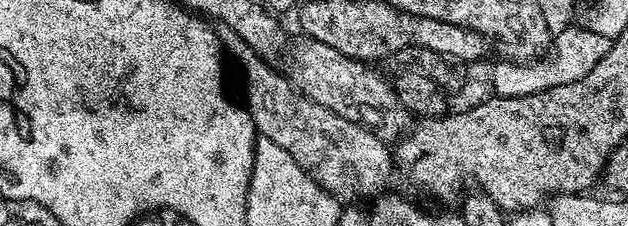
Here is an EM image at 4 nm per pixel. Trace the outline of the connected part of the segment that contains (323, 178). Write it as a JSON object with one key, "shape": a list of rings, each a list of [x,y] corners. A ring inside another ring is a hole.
{"shape":[[[222,27],[220,31],[223,48],[230,51],[238,58],[242,71],[246,74],[246,99],[248,110],[254,116],[254,130],[263,139],[271,139],[276,145],[280,145],[304,169],[317,181],[320,186],[329,192],[334,198],[350,203],[356,201],[361,194],[372,195],[378,192],[390,179],[390,167],[392,171],[392,151],[387,144],[370,129],[359,123],[348,121],[339,114],[320,105],[296,90],[293,83],[277,66],[271,65],[267,60],[261,59],[245,41],[230,27]]]}

